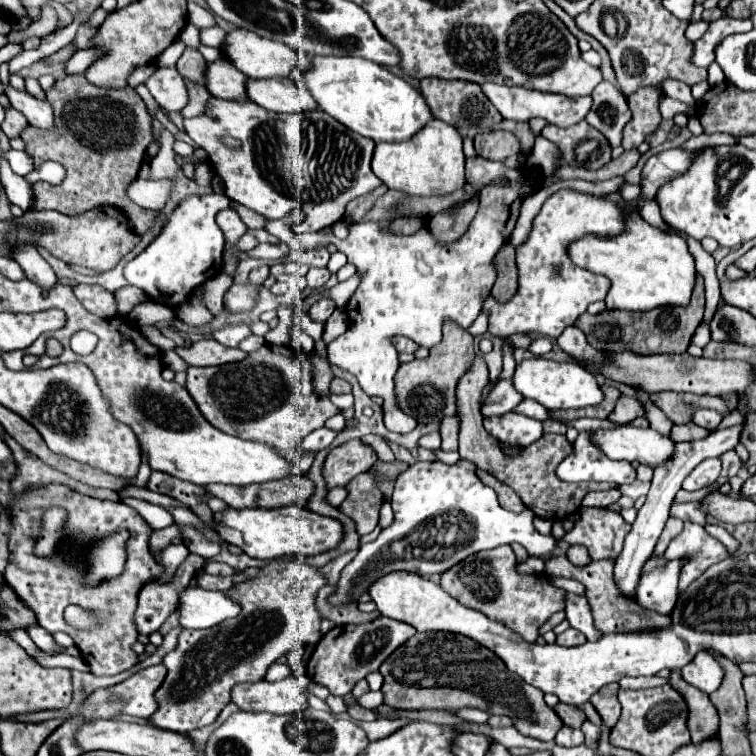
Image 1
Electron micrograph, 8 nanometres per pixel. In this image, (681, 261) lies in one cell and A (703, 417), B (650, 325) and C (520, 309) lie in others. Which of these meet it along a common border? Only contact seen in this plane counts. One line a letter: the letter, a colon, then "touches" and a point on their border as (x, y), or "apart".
A: apart
B: touches (660, 306)
C: touches (588, 269)

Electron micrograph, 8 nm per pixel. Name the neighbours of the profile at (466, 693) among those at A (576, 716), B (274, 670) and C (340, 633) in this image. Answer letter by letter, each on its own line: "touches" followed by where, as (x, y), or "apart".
A: touches (558, 716)
B: apart
C: touches (394, 650)

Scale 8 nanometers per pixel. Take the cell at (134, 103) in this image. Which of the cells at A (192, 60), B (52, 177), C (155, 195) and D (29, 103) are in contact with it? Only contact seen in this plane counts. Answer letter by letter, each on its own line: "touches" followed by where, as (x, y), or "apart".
A: apart
B: touches (47, 181)
C: touches (134, 201)
D: touches (54, 118)

